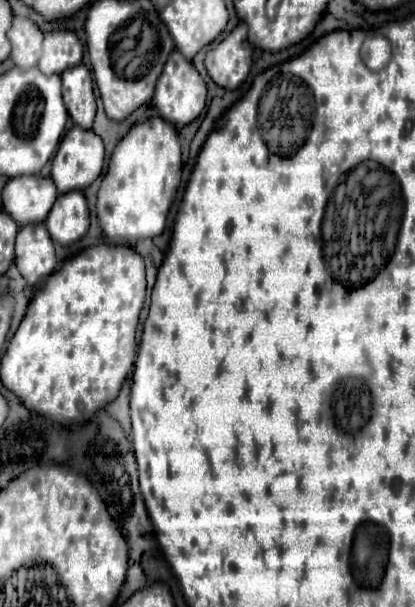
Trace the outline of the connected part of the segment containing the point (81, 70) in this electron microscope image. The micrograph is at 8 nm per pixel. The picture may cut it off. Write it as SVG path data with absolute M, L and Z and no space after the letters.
M84 65L72 67L72 71L64 71L62 93L66 111L72 121L82 129L92 129L96 115L96 99L92 91L90 71Z

